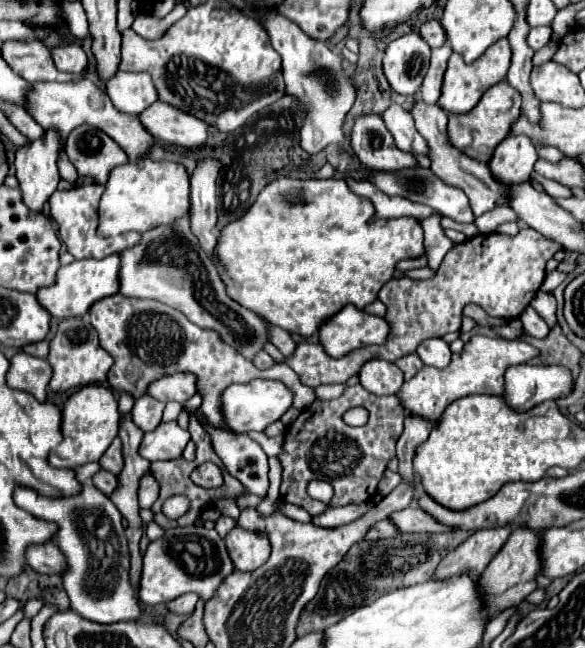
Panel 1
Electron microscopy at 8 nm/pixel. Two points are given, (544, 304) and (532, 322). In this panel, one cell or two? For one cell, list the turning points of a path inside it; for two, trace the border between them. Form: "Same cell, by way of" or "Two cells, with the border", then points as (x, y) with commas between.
Two cells, with the border (530, 305), (547, 323), (550, 330)

